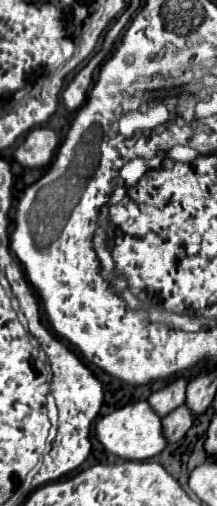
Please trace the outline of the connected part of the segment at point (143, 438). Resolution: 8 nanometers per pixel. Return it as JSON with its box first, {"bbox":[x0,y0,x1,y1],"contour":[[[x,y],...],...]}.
{"bbox":[95,402,167,460],"contour":[[[133,402],[119,410],[113,410],[111,414],[99,418],[95,424],[95,438],[101,442],[101,446],[125,460],[147,460],[151,456],[157,456],[165,446],[167,440],[161,438],[161,418],[149,410],[147,402]]]}

